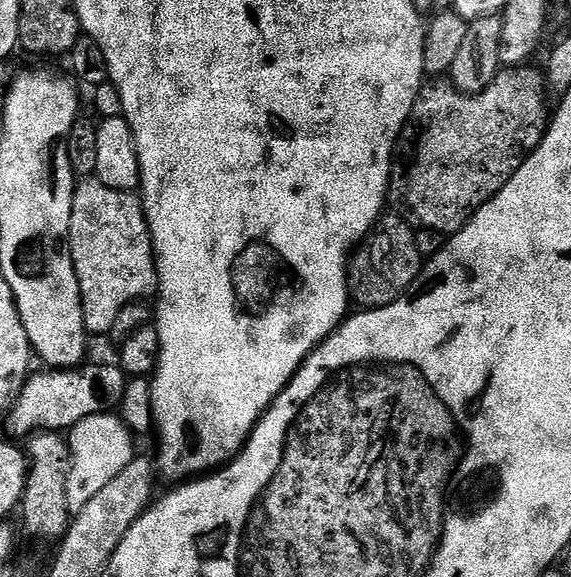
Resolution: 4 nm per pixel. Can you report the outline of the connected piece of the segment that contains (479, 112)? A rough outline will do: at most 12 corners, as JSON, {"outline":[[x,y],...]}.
{"outline":[[544,75],[480,94],[428,81],[399,134],[390,205],[455,234],[549,125]]}

